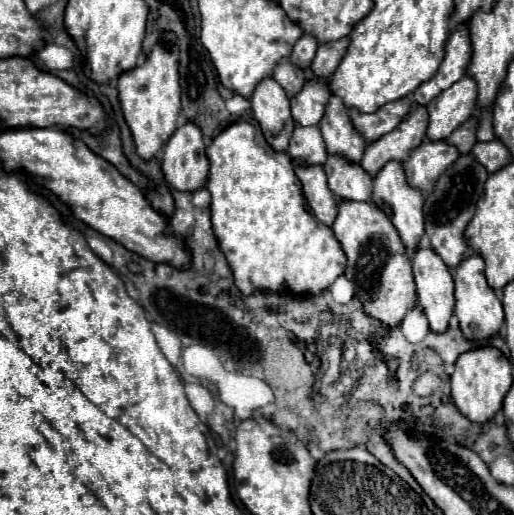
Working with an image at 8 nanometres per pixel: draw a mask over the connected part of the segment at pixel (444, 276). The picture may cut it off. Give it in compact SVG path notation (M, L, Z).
M419 246L413 252L413 274L417 284L417 298L427 314L431 330L445 330L455 304L449 266L433 248Z

